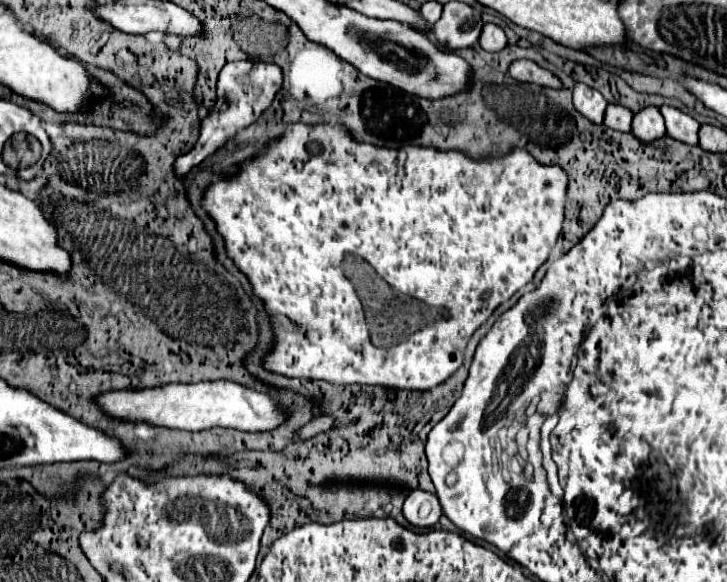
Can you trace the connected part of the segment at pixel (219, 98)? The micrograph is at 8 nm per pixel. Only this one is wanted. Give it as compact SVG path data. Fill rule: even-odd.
M234 61L226 63L218 75L216 83L216 105L202 119L200 139L194 149L176 159L176 175L186 175L192 167L200 165L206 157L210 157L216 149L220 149L228 139L232 139L238 131L252 125L266 109L270 109L276 93L282 89L284 75L282 67L266 61Z

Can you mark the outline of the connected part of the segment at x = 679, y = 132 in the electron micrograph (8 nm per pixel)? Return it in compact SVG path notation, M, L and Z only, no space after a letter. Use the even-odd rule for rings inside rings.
M662 105L660 113L666 121L666 133L672 139L678 139L686 145L698 145L698 127L700 127L700 123L694 117L686 115L686 113L682 113L674 107L668 107L668 105Z

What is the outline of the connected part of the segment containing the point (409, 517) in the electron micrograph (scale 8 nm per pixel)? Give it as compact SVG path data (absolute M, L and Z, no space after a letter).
M416 489L408 493L402 507L402 515L408 523L416 527L434 527L442 515L442 509L436 495Z

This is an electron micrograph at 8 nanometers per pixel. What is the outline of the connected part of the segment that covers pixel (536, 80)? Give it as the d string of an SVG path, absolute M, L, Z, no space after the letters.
M520 59L520 61L514 61L510 65L510 71L508 75L516 81L522 81L522 83L534 83L534 85L546 85L546 87L562 87L560 79L556 75L552 75L550 71L538 67L534 61L528 61L528 59Z

